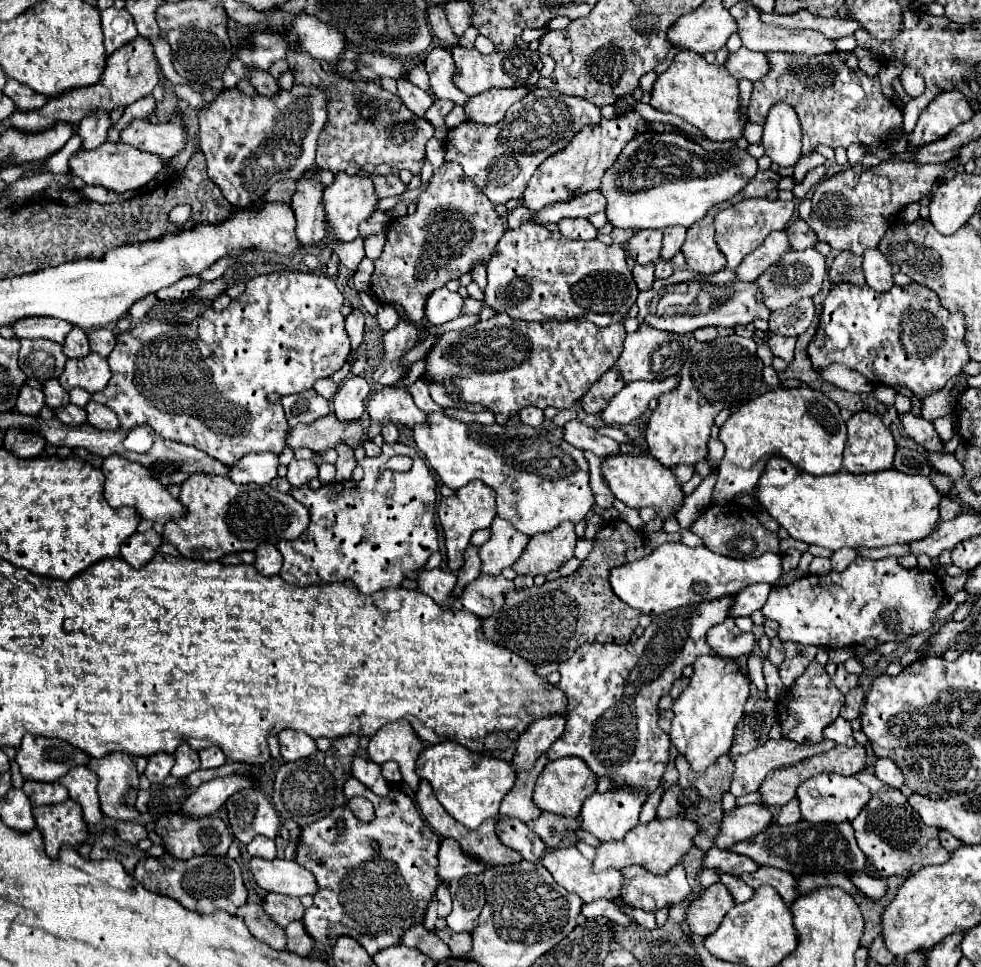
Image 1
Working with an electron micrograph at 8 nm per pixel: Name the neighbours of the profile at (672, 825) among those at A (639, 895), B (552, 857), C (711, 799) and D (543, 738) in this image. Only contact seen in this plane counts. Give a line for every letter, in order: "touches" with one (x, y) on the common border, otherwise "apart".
A: touches (651, 870)
B: touches (603, 870)
C: touches (685, 819)
D: apart

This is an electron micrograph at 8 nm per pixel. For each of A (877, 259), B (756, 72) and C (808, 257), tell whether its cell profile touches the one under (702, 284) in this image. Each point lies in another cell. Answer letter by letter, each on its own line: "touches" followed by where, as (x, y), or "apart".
A: apart
B: apart
C: touches (760, 297)

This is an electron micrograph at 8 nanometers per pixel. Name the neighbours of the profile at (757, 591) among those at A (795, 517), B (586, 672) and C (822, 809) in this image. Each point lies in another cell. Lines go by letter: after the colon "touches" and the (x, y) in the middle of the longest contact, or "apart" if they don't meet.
A: apart
B: touches (731, 606)
C: apart

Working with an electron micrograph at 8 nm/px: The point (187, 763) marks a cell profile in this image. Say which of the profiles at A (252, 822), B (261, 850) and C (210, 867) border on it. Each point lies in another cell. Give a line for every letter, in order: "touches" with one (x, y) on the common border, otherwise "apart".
A: apart
B: apart
C: apart

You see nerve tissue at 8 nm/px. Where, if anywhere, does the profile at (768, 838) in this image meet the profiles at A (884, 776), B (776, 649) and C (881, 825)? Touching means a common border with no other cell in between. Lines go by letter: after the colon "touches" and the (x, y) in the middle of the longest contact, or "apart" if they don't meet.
A: apart
B: apart
C: touches (857, 842)

